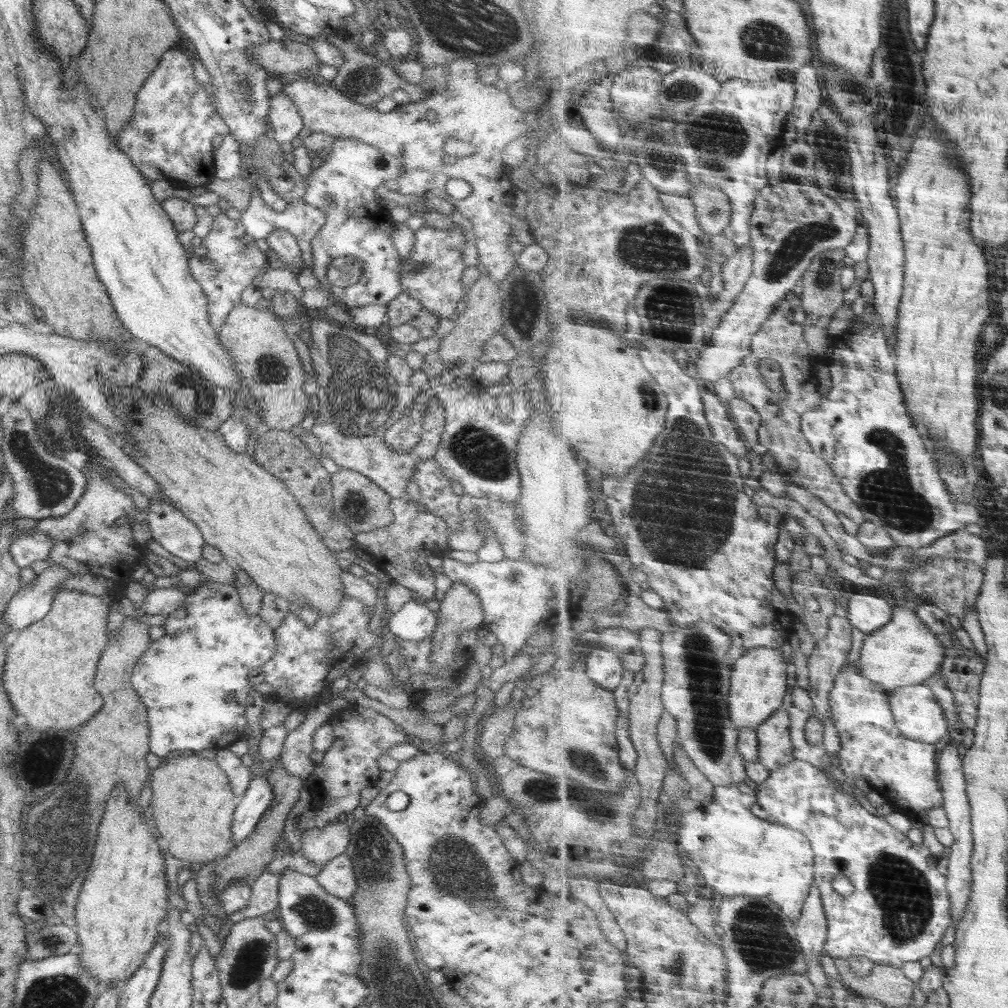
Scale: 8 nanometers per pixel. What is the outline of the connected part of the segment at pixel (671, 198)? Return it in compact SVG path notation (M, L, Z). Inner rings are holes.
M662 193L661 199L668 213L672 214L680 224L696 236L703 236L707 242L710 240L710 234L707 234L698 221L698 208L691 196Z

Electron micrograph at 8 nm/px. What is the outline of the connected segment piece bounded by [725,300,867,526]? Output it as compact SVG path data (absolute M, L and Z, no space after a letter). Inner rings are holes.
M786 300L780 303L775 314L771 315L771 318L764 324L764 328L756 334L752 356L748 356L748 360L744 359L744 364L736 368L736 372L730 374L730 378L734 380L734 386L730 384L725 387L725 390L732 396L750 401L763 416L763 426L759 430L760 443L773 456L777 463L776 468L787 480L811 490L835 511L842 512L862 526L867 521L865 512L846 492L832 465L815 452L815 448L803 431L803 416L807 412L820 408L824 396L820 396L816 352L810 350L810 344L804 338L805 326L794 322L794 307L796 306L792 302ZM768 358L782 364L783 371L786 372L785 390L789 391L787 395L775 391L769 385L767 376L762 376L760 364L762 360ZM730 390L734 390L734 394Z

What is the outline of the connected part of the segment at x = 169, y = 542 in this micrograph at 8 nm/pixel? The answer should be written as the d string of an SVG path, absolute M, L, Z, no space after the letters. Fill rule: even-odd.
M152 499L145 512L151 536L164 550L187 562L202 560L203 536L180 510L166 499Z

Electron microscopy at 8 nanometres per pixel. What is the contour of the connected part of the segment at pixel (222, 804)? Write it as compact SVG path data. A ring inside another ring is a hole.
M189 752L189 753L178 753L180 756L178 758L167 758L166 764L162 764L162 766L158 766L158 768L154 768L154 770L150 770L150 782L152 784L152 799L151 804L149 807L149 816L150 816L150 825L154 826L156 830L154 831L154 835L158 832L158 836L162 843L165 843L168 852L179 858L180 860L188 862L201 862L201 863L212 863L218 860L220 857L223 857L225 854L228 854L236 843L234 843L234 839L232 839L232 831L231 831L231 824L233 821L233 814L235 808L238 805L238 796L236 796L231 791L231 786L229 783L229 778L227 774L220 768L220 765L215 760L210 760L198 755L196 752Z

